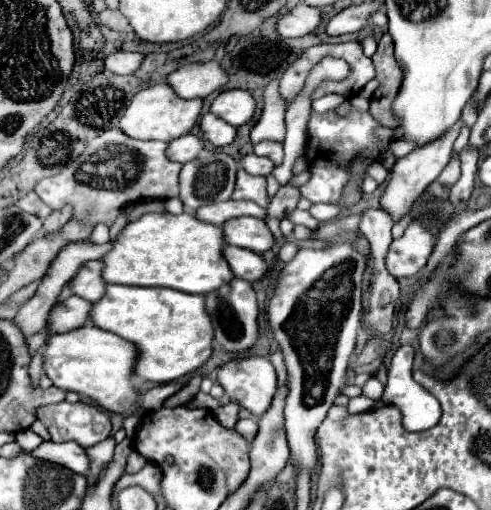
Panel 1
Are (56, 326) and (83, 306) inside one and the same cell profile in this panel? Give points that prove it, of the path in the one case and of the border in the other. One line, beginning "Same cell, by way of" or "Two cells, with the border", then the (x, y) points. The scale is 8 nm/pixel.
Same cell, by way of (69, 316)

